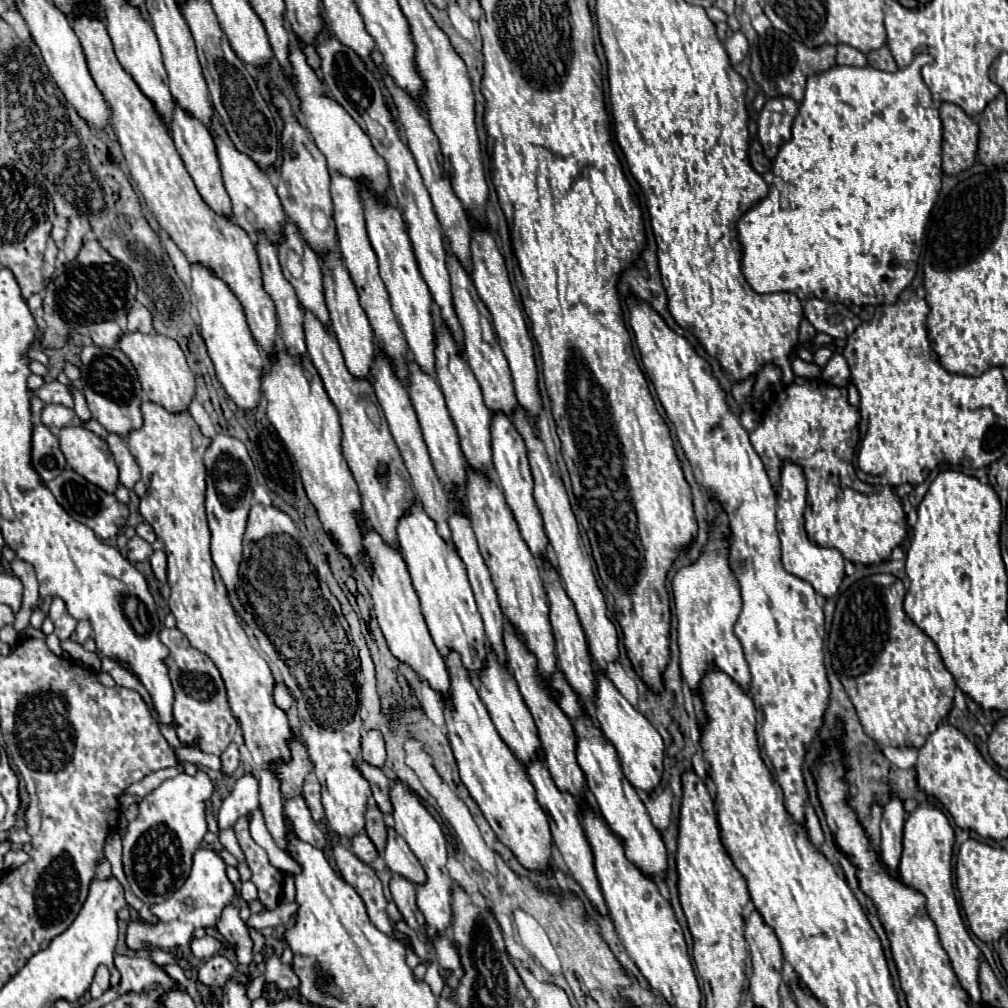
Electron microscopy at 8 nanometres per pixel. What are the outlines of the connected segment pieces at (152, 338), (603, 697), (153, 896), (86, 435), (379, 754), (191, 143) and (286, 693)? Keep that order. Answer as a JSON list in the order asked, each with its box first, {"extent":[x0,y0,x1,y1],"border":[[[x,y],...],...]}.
[{"extent":[118,333,194,411],"border":[[[122,333],[118,339],[118,347],[128,355],[128,359],[132,361],[142,389],[146,393],[146,397],[158,405],[162,405],[168,411],[184,411],[188,409],[192,397],[194,397],[194,375],[186,363],[186,357],[178,345],[178,341],[160,335],[160,333]]]},{"extent":[596,671,664,791],"border":[[[596,671],[596,723],[606,735],[606,739],[616,747],[616,753],[620,757],[622,771],[626,779],[644,791],[652,791],[662,777],[662,759],[664,759],[664,741],[660,733],[648,723],[648,719],[634,709],[624,695],[612,685],[612,681],[602,673]]]},{"extent":[124,769,214,903],"border":[[[198,769],[196,775],[180,771],[176,777],[166,779],[160,787],[148,793],[140,805],[138,815],[130,821],[124,835],[124,873],[132,893],[148,903],[160,903],[168,899],[186,881],[192,869],[192,857],[200,849],[204,835],[208,833],[206,823],[206,801],[212,797],[214,785],[206,771]]]},{"extent":[58,427,118,493],"border":[[[64,427],[58,435],[68,465],[106,493],[118,487],[118,465],[104,439],[86,427]]]},{"extent":[362,729,386,767],"border":[[[370,729],[370,731],[364,733],[364,737],[362,737],[362,757],[370,765],[376,765],[376,767],[384,765],[386,745],[384,745],[384,737],[382,737],[380,731]]]},{"extent":[170,105,232,217],"border":[[[176,105],[174,109],[174,115],[172,115],[172,121],[170,121],[170,133],[172,133],[172,139],[176,143],[176,149],[190,173],[190,177],[194,179],[202,199],[220,215],[226,215],[226,217],[232,217],[232,209],[230,209],[230,197],[222,185],[222,175],[220,175],[220,163],[218,163],[218,157],[216,157],[216,147],[212,145],[212,135],[210,131],[206,129],[206,125],[202,121],[198,121],[196,117],[192,117],[188,111],[180,109]]]},{"extent":[274,681,294,713],"border":[[[278,681],[274,685],[274,703],[278,709],[282,709],[284,713],[288,713],[292,707],[294,707],[294,697],[292,697],[292,691],[282,683]]]}]

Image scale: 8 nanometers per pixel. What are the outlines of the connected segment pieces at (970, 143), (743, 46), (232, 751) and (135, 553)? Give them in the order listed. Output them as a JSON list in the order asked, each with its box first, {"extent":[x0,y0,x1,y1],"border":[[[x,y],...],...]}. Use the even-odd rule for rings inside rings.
[{"extent":[940,103,978,175],"border":[[[952,103],[940,105],[942,119],[942,171],[958,175],[972,167],[978,149],[978,125]]]},{"extent":[724,31,748,65],"border":[[[736,31],[736,33],[732,33],[732,35],[724,41],[724,47],[726,47],[726,53],[728,53],[728,57],[730,57],[730,63],[736,65],[736,63],[740,63],[740,61],[744,59],[744,55],[746,55],[746,51],[748,51],[748,41],[746,41],[744,33]]]},{"extent":[220,743,240,777],"border":[[[230,743],[230,745],[228,745],[228,749],[220,755],[220,761],[222,761],[220,773],[222,773],[224,777],[230,777],[230,775],[238,769],[238,765],[240,765],[240,755],[238,755],[236,743]]]},{"extent":[128,535,154,563],"border":[[[134,535],[134,537],[128,541],[128,561],[130,561],[130,563],[146,561],[152,553],[154,553],[152,545],[150,545],[148,541],[144,541],[142,537]]]}]

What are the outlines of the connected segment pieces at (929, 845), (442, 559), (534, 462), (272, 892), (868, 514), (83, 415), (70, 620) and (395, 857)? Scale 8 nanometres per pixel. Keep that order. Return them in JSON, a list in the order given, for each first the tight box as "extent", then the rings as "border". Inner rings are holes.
[{"extent":[900,803,982,1005],"border":[[[924,803],[924,805],[916,807],[912,811],[912,815],[908,817],[908,821],[904,823],[902,845],[904,845],[904,851],[902,851],[902,859],[900,859],[900,877],[910,889],[914,889],[926,897],[926,911],[938,929],[940,943],[952,961],[952,969],[954,969],[962,989],[970,995],[970,1001],[980,1005],[982,991],[980,991],[978,973],[980,973],[980,955],[982,953],[974,945],[974,941],[970,939],[970,935],[962,923],[960,909],[958,909],[954,889],[952,889],[954,829],[950,827],[946,815],[940,809]]]},{"extent":[396,499,486,677],"border":[[[414,499],[406,507],[406,513],[398,519],[396,533],[398,533],[400,553],[412,575],[414,589],[420,597],[422,615],[426,619],[426,625],[430,629],[436,647],[440,649],[442,657],[446,657],[450,651],[458,651],[462,655],[464,667],[474,677],[476,665],[480,665],[480,653],[484,653],[486,635],[462,557],[458,555],[452,541],[446,541],[438,535],[436,521],[426,513],[424,505],[418,499]]]},{"extent":[512,405,618,671],"border":[[[516,405],[512,409],[512,423],[514,423],[516,431],[522,435],[526,449],[528,449],[528,461],[530,461],[530,469],[532,469],[532,477],[534,477],[534,499],[536,499],[536,505],[538,505],[542,521],[544,521],[544,531],[546,531],[550,545],[556,553],[556,559],[558,559],[556,563],[558,563],[558,571],[560,571],[564,589],[566,589],[568,597],[572,599],[572,603],[578,611],[580,623],[582,623],[584,633],[588,637],[590,655],[592,655],[594,663],[598,665],[598,669],[604,671],[606,663],[614,661],[618,657],[618,635],[616,635],[612,621],[606,617],[604,595],[596,585],[596,579],[594,579],[594,573],[590,567],[590,557],[582,545],[578,523],[576,523],[576,517],[572,513],[570,501],[568,501],[568,493],[564,489],[560,473],[554,471],[554,467],[548,459],[548,451],[546,451],[546,445],[540,437],[536,419],[522,405]]]},{"extent":[234,815,284,911],"border":[[[244,815],[236,821],[234,833],[238,837],[238,843],[246,855],[248,867],[252,871],[252,883],[258,887],[258,901],[262,903],[264,911],[276,909],[282,899],[282,885],[284,885],[284,873],[268,861],[268,855],[262,847],[254,843],[254,839],[248,833],[248,823],[252,815]]]},{"extent":[750,379,907,565],"border":[[[810,379],[802,385],[788,385],[782,393],[778,393],[772,401],[772,405],[766,411],[764,421],[756,427],[756,431],[750,435],[754,451],[760,455],[764,469],[770,477],[770,483],[774,491],[780,491],[780,471],[790,461],[802,467],[808,487],[808,509],[810,509],[810,521],[806,521],[806,533],[810,541],[814,541],[820,547],[834,547],[842,553],[844,559],[852,563],[872,565],[882,563],[890,559],[890,553],[894,547],[900,545],[907,529],[907,519],[902,509],[902,503],[892,487],[864,487],[864,483],[858,481],[852,465],[854,447],[858,445],[860,433],[858,433],[858,421],[860,413],[856,407],[848,403],[848,391],[838,389],[830,385],[824,379]]]},{"extent":[68,387,92,421],"border":[[[68,387],[68,389],[70,389],[72,395],[74,395],[74,411],[76,411],[76,415],[78,415],[82,421],[90,421],[92,415],[90,415],[90,409],[88,409],[88,405],[86,405],[84,395],[82,395],[80,391],[72,389],[72,387]]]},{"extent":[48,597,78,641],"border":[[[54,597],[48,617],[50,617],[52,623],[54,623],[54,633],[58,635],[58,639],[60,639],[60,641],[68,641],[70,635],[74,633],[78,621],[76,621],[68,611],[66,611],[64,601],[60,601],[58,597]]]},{"extent":[384,827,426,885],"border":[[[392,827],[388,829],[384,861],[392,873],[402,875],[404,879],[412,881],[414,885],[424,885],[424,881],[426,881],[424,867],[420,865],[420,861],[416,861],[416,857],[412,857],[412,851],[408,849],[404,839]]]}]

